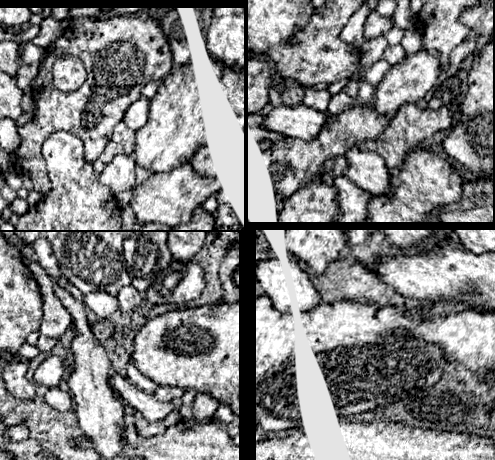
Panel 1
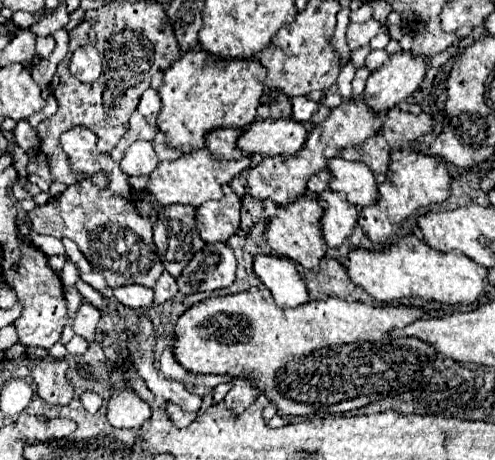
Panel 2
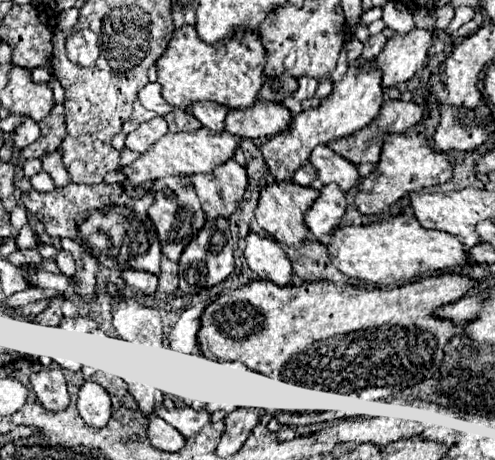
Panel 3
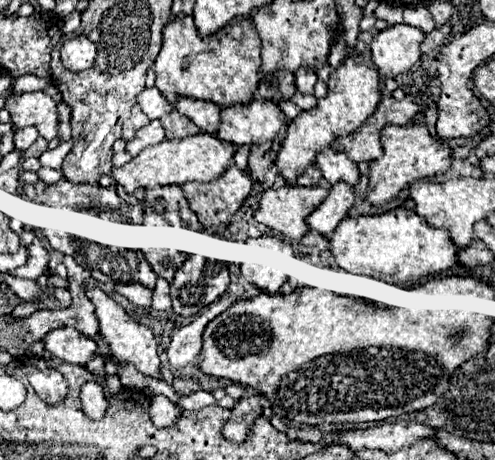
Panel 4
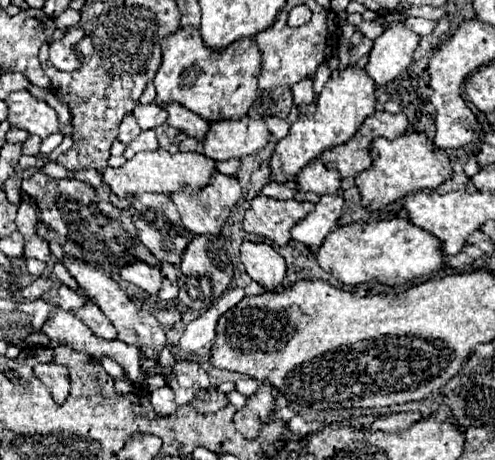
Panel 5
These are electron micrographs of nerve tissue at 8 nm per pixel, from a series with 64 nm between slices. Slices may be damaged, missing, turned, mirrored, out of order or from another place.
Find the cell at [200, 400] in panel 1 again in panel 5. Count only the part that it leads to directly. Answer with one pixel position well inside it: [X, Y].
[254, 412]

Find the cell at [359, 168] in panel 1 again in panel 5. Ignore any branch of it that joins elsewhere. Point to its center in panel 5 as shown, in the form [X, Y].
[315, 179]

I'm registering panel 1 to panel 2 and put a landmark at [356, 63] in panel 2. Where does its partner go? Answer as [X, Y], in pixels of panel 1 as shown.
[371, 55]

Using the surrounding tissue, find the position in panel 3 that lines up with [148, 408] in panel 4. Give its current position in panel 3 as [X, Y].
[145, 426]

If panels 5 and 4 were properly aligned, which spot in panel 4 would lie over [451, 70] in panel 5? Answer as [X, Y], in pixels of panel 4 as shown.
[458, 63]

